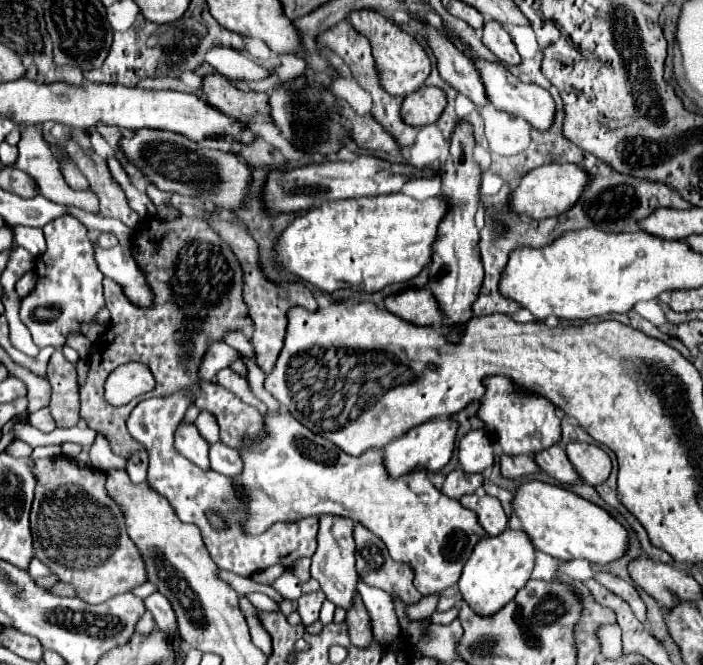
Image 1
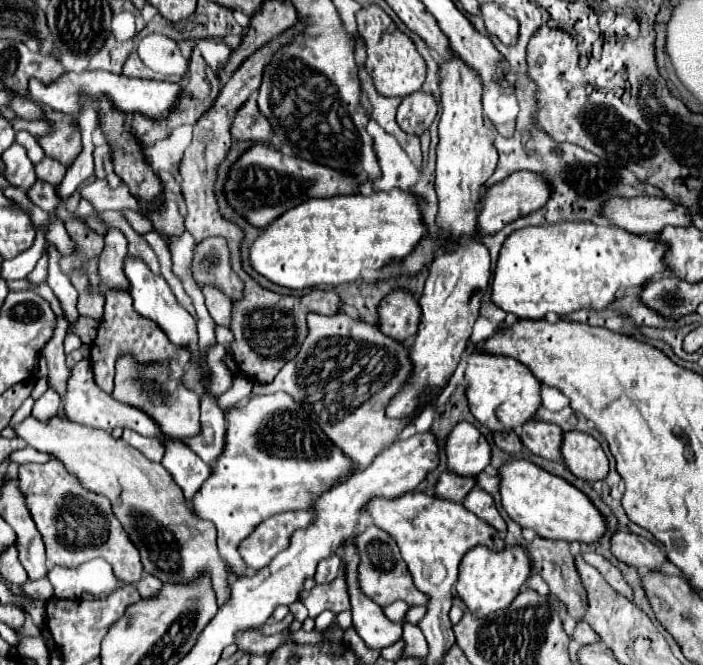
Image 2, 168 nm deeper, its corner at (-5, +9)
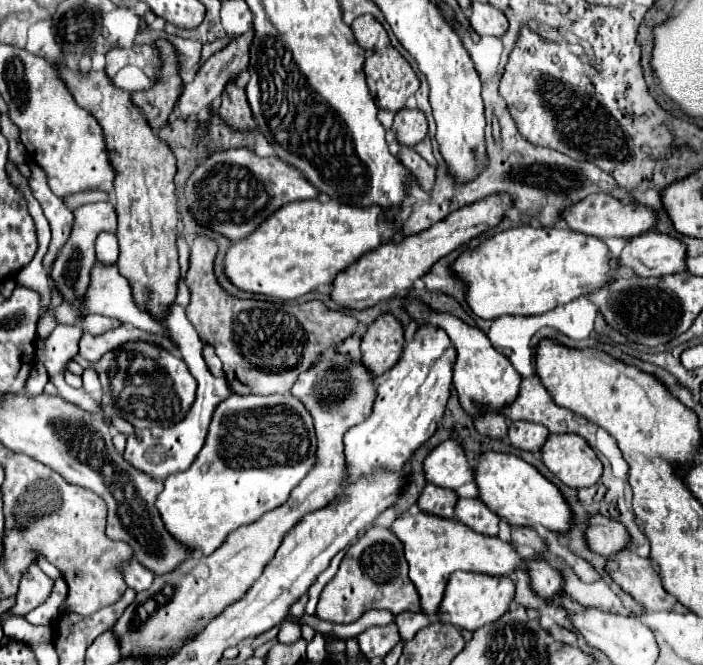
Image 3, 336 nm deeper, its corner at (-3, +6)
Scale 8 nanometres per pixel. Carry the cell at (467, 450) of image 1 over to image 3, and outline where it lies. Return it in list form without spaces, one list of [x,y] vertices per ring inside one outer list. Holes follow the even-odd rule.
[[[444,441],[422,463],[426,483],[456,491],[460,485],[474,479],[474,469],[468,465],[464,449],[458,441]]]

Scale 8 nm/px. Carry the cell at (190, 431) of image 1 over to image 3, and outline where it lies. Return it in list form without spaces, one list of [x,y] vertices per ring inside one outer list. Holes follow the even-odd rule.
[[[128,341],[120,347],[108,351],[96,363],[84,361],[80,355],[73,358],[82,367],[90,367],[98,373],[104,397],[102,405],[116,417],[126,419],[138,429],[148,427],[170,427],[184,419],[186,411],[194,403],[196,379],[190,375],[186,363],[164,351],[156,343],[148,341]]]

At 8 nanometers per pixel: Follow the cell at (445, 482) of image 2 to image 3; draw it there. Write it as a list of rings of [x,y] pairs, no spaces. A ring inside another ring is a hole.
[[[426,485],[422,495],[418,497],[416,505],[424,513],[438,515],[438,517],[444,517],[444,519],[452,519],[456,501],[458,501],[458,495],[454,491],[442,491],[442,487]]]

